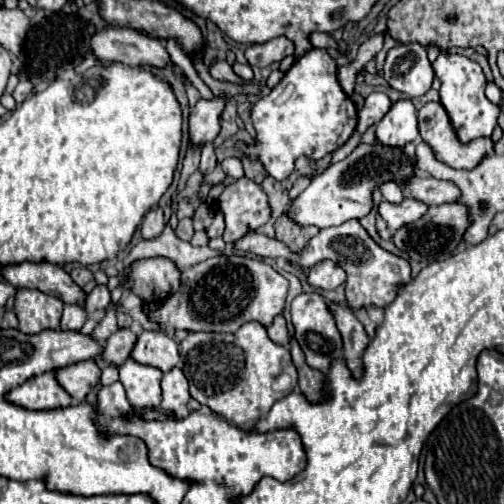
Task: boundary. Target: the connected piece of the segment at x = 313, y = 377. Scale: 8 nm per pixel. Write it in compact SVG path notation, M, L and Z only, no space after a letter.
M292 338L290 340L290 352L292 352L292 362L298 370L298 386L302 390L302 394L310 400L310 402L320 402L324 398L324 374L320 370L314 370L306 364L302 350L298 346L298 342Z

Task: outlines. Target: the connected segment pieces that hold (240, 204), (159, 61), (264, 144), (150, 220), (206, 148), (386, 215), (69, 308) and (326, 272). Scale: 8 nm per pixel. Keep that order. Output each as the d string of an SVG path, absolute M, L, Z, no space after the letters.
M240 178L228 184L218 200L218 208L224 212L226 230L224 242L232 244L250 230L260 228L270 218L268 196L250 178Z
M102 28L90 38L90 54L96 60L120 60L126 66L172 66L162 42L132 28Z
M310 48L292 64L280 84L252 106L250 118L256 128L254 144L238 140L236 150L248 158L256 156L266 172L270 166L272 174L282 178L294 170L298 156L318 160L340 148L356 128L356 106L338 84L336 60L324 48Z
M152 208L152 210L144 216L144 220L142 220L142 224L140 224L140 234L142 234L142 238L150 240L150 238L160 236L162 230L164 230L164 226L166 226L166 222L164 222L164 212L162 212L162 208Z
M206 142L202 146L202 160L200 160L202 174L210 174L216 168L216 164L218 164L218 160L216 160L216 154L214 154L214 146L212 146L212 142Z
M410 196L404 198L404 202L398 204L398 206L394 206L390 202L382 202L378 206L378 212L386 220L390 230L398 230L398 228L402 228L406 224L412 224L414 220L422 218L426 214L426 210L428 210L426 204L422 204L420 200L414 200Z
M66 304L60 320L62 330L80 330L86 322L86 310L78 308L78 304Z
M324 260L324 262L320 262L320 264L316 264L316 266L310 268L308 282L314 288L336 290L340 284L346 282L346 272L338 264L334 264L330 260Z

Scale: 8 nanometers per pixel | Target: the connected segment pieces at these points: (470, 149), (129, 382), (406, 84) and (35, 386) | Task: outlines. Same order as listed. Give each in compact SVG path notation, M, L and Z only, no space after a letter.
M440 102L424 104L418 110L418 122L422 140L434 148L438 160L452 168L472 170L494 150L492 138L478 138L470 140L470 144L462 144L458 136L454 136L450 116L446 116L446 108L442 108Z
M128 358L120 366L120 382L126 388L126 398L134 408L158 408L162 402L160 394L160 380L162 372L154 366L138 364L136 360Z
M418 42L390 48L384 62L384 80L410 98L426 94L434 80L434 68L428 60L426 48Z
M44 372L42 376L32 376L22 386L10 390L6 400L22 408L62 408L72 404L70 394L58 384L54 372Z

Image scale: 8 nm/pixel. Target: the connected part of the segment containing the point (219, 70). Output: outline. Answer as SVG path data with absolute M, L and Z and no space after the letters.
M214 60L210 64L210 76L216 78L216 80L226 80L226 82L242 82L234 72L232 72L232 66L226 62L226 60Z

